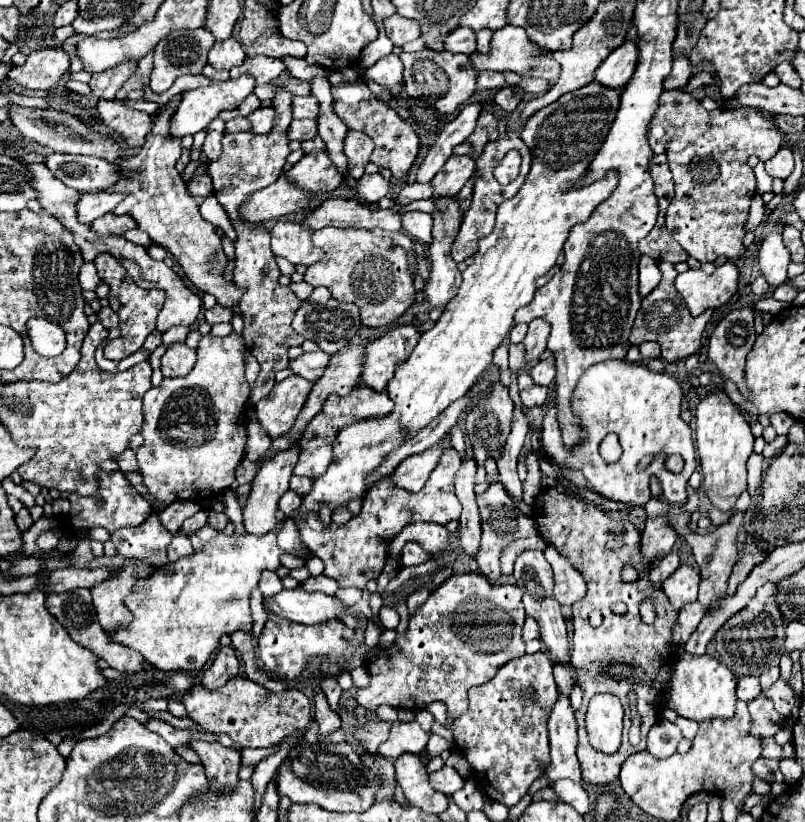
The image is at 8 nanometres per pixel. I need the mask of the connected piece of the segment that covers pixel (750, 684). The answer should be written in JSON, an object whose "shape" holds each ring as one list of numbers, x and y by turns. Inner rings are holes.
{"shape":[[741,677,739,683,737,683,737,697,745,703,753,701,757,695,761,693,761,687,759,687,759,679,757,677]]}

